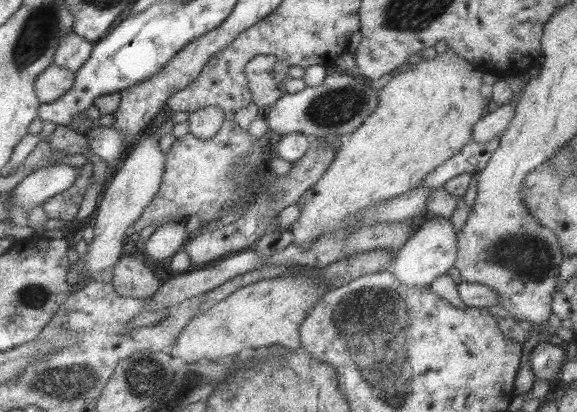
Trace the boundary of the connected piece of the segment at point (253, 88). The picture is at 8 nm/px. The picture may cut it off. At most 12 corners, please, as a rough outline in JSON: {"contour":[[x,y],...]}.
{"contour":[[253,56],[242,72],[251,101],[263,110],[284,92],[271,69],[275,56]]}

